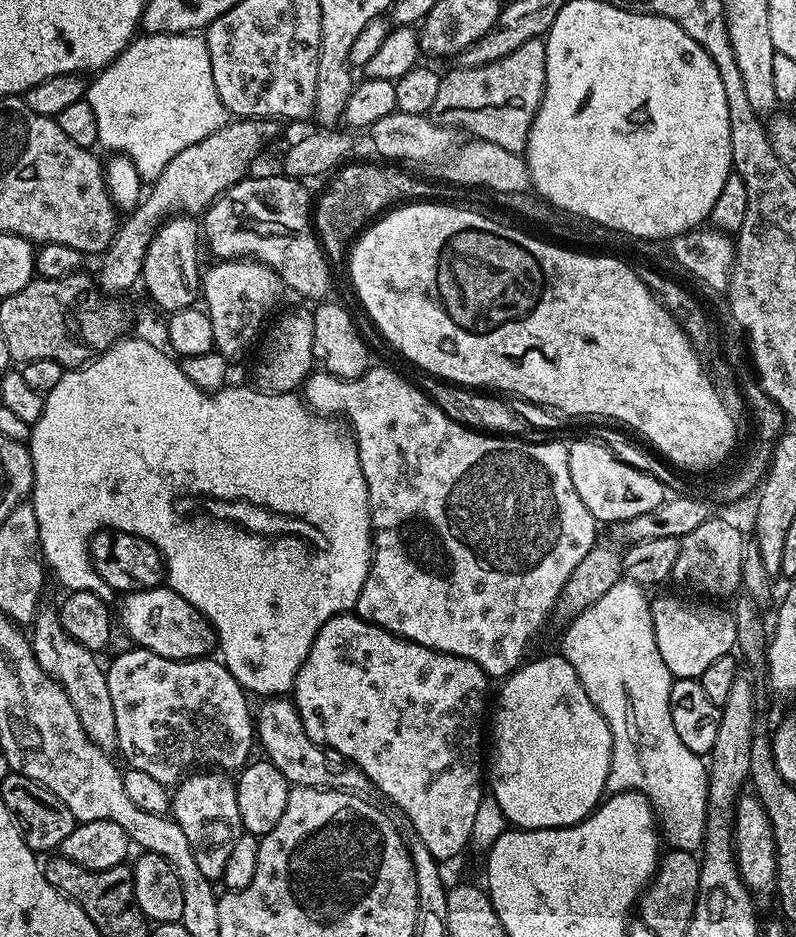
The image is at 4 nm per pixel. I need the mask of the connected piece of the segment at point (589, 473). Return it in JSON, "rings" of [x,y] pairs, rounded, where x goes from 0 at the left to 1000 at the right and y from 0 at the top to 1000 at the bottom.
{"rings":[[[749,467],[724,470],[714,474],[716,510],[726,531],[736,536],[736,544],[755,560],[776,561],[783,555],[802,553],[802,549],[817,549],[837,533],[837,522],[827,510],[779,492],[763,475]]]}

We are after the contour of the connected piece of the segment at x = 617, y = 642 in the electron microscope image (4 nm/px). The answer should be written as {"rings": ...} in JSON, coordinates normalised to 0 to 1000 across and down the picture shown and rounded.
{"rings":[[[781,617],[746,642],[731,655],[726,655],[717,666],[707,671],[709,692],[706,699],[726,719],[741,749],[761,766],[769,784],[769,812],[764,827],[765,846],[805,845],[824,868],[832,880],[832,892],[845,906],[869,909],[884,900],[884,878],[889,868],[889,821],[886,812],[863,798],[847,780],[842,767],[842,732],[845,728],[844,716],[832,707],[827,698],[827,685],[822,685],[822,664],[819,646],[810,624]]]}

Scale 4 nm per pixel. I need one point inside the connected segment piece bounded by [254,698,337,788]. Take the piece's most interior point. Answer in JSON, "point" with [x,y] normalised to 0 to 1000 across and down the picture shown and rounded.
{"point":[349,776]}

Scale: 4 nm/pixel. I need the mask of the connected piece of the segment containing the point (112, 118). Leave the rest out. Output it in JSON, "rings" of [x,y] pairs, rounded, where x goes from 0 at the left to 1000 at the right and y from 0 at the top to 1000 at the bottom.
{"rings":[[[192,34],[176,36],[141,67],[114,82],[108,105],[123,129],[124,157],[137,163],[155,163],[166,171],[177,193],[190,194],[209,181],[209,173],[219,164],[229,164],[234,156],[254,152],[264,143],[288,131],[289,122],[274,105],[269,92],[269,75],[264,75],[264,53],[255,37],[240,34]]]}

